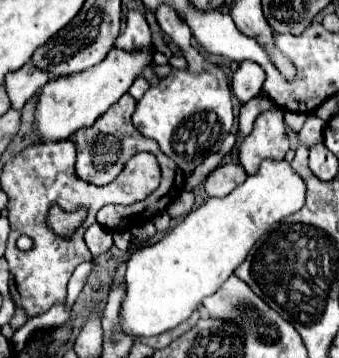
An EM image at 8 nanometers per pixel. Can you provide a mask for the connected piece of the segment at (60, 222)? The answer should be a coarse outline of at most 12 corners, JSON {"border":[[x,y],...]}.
{"border":[[54,204],[48,226],[57,234],[71,234],[85,212],[63,212]]}

